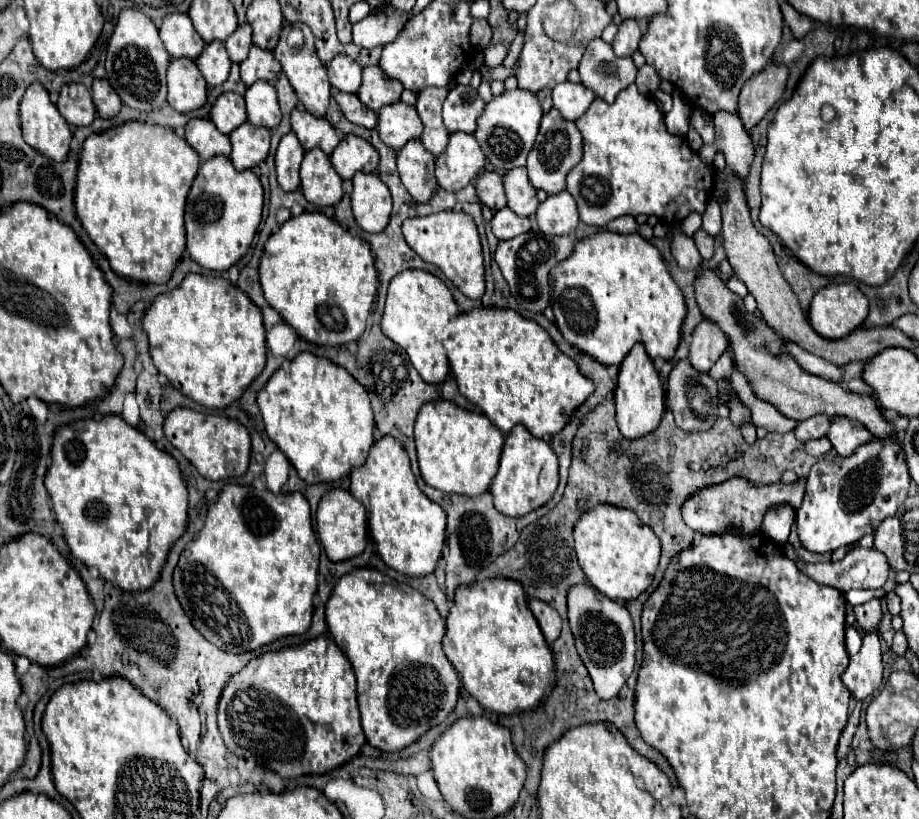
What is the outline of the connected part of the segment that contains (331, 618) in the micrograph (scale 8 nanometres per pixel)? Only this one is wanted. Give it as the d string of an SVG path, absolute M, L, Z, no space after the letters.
M357 568L335 586L325 620L355 670L363 732L371 746L399 752L455 710L461 682L443 652L445 620L421 592L377 570Z

